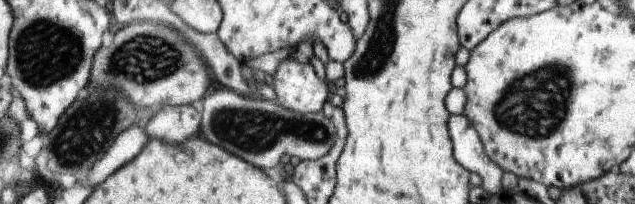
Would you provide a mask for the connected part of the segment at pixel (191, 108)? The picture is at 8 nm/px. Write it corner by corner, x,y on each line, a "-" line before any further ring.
165,105
155,109
145,128
151,138
181,144
191,136
197,137
202,124
201,112
195,105

